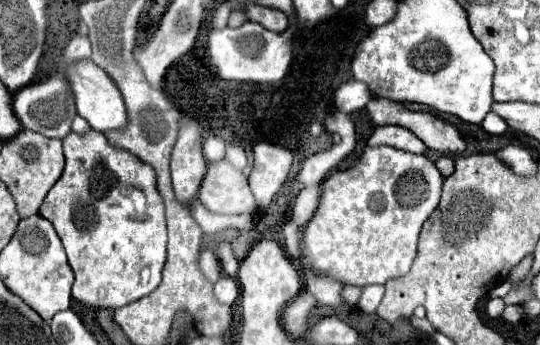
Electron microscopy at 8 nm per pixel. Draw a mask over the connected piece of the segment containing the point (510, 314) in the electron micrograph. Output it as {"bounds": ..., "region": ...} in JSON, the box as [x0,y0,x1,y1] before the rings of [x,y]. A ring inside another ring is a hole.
{"bounds":[502,306,524,324],"region":[[[506,306],[504,314],[502,314],[502,318],[504,318],[506,322],[510,322],[510,324],[518,324],[518,322],[522,320],[522,316],[524,316],[522,306]]]}

